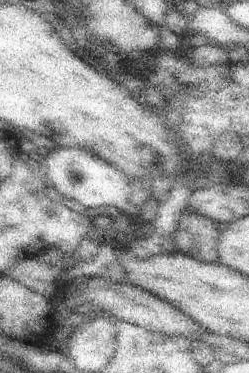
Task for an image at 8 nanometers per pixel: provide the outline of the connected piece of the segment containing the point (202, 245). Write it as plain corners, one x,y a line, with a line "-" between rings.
183,211
175,231
178,249
199,261
220,261
218,247
222,231
217,225
219,222
195,211

